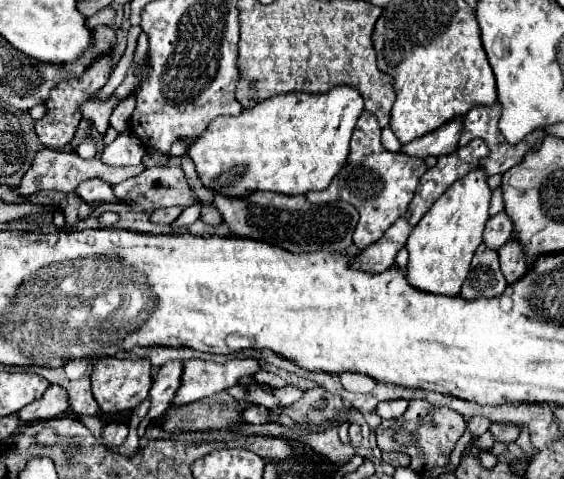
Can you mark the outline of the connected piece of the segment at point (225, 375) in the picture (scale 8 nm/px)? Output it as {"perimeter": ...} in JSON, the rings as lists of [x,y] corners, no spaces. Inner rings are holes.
{"perimeter":[[[189,359],[183,361],[181,387],[171,399],[171,407],[189,405],[193,401],[215,395],[223,389],[229,389],[239,383],[241,377],[251,377],[261,367],[257,359],[231,359],[225,363]]]}

